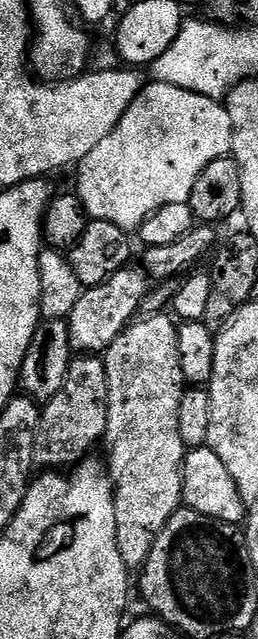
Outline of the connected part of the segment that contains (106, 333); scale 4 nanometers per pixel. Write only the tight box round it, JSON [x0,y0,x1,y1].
[66,268,150,356]

